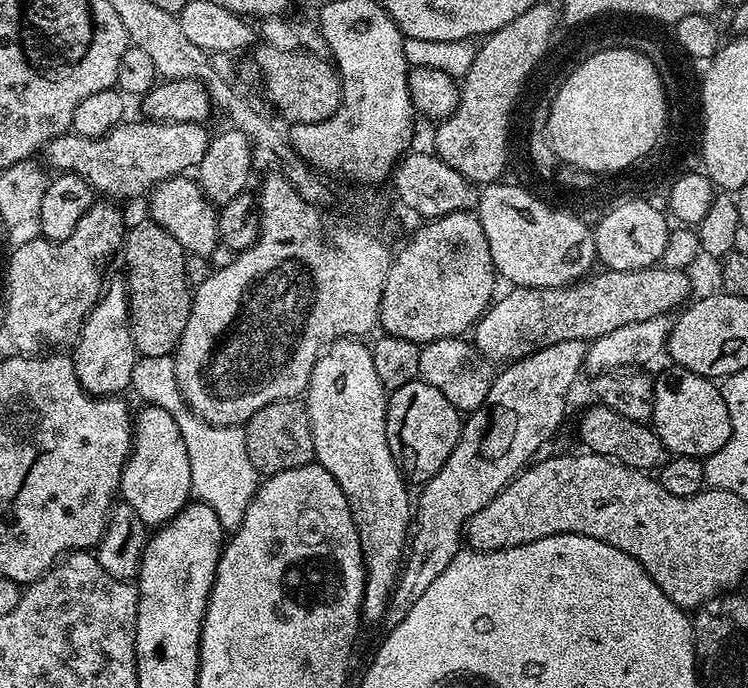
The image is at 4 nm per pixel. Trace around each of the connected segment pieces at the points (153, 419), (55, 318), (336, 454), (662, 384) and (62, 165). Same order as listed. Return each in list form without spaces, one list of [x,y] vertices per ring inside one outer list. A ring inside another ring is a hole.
[[[144,404],[141,409],[141,412],[135,413],[132,421],[132,453],[122,470],[119,495],[137,521],[140,519],[144,524],[159,526],[170,523],[190,502],[190,454],[186,454],[186,442],[182,442],[178,422],[174,422],[169,412],[162,410],[157,404]]]
[[[96,202],[92,207],[86,210],[86,214],[82,214],[82,218],[78,218],[78,226],[74,226],[74,234],[70,234],[70,238],[65,240],[45,240],[37,238],[26,242],[25,244],[17,244],[11,249],[12,257],[8,260],[8,309],[4,312],[4,328],[8,331],[8,336],[12,339],[12,344],[17,353],[20,354],[36,354],[41,351],[43,344],[52,344],[48,346],[64,346],[60,344],[71,345],[76,337],[80,334],[80,327],[83,326],[84,320],[90,314],[90,310],[96,305],[96,299],[100,297],[102,291],[102,279],[100,280],[100,267],[108,260],[108,255],[112,251],[119,249],[123,245],[126,235],[126,223],[124,224],[124,216],[119,212],[117,205],[112,202]]]
[[[341,338],[328,345],[317,358],[310,374],[306,405],[313,434],[315,463],[325,468],[334,478],[334,482],[338,482],[348,503],[354,526],[358,530],[364,559],[364,597],[360,607],[363,619],[380,622],[392,600],[392,592],[396,588],[401,567],[406,559],[410,529],[414,524],[414,500],[411,495],[408,497],[409,485],[400,473],[394,454],[390,450],[390,442],[386,438],[388,396],[378,374],[374,374],[371,347],[356,338]]]
[[[676,366],[665,376],[656,376],[656,397],[654,398],[654,410],[650,421],[651,427],[655,428],[660,435],[660,441],[669,450],[687,450],[689,453],[696,454],[701,450],[700,444],[712,444],[708,446],[719,446],[725,444],[730,438],[730,418],[724,405],[724,399],[720,397],[719,387],[709,377],[699,376],[690,370]]]
[[[141,119],[141,124],[128,124],[121,122],[104,136],[91,140],[85,136],[65,134],[45,144],[42,149],[42,156],[48,159],[47,167],[61,172],[76,172],[88,183],[93,193],[102,195],[112,202],[120,200],[132,200],[135,196],[147,197],[156,185],[164,180],[173,180],[176,176],[182,176],[196,170],[207,152],[210,141],[210,133],[204,124],[191,124],[190,122],[174,122],[166,124],[158,120]]]

